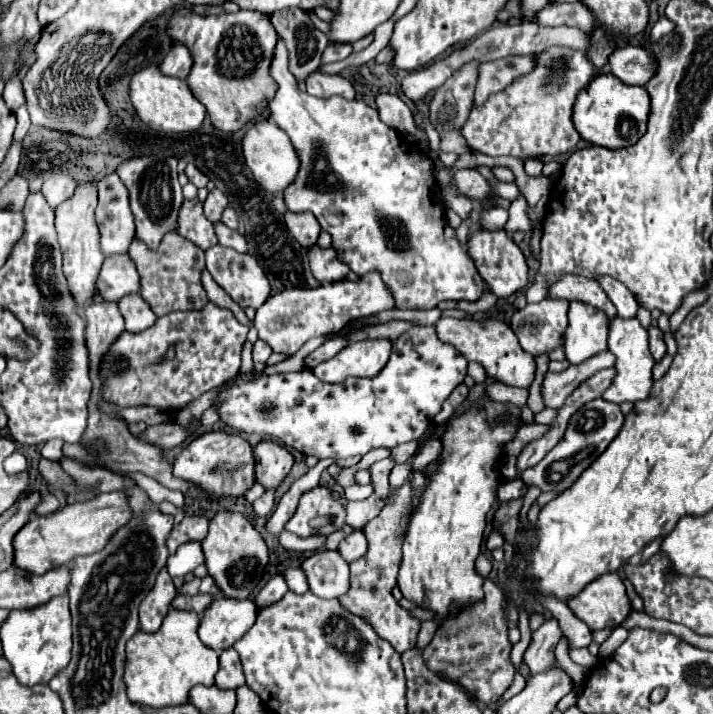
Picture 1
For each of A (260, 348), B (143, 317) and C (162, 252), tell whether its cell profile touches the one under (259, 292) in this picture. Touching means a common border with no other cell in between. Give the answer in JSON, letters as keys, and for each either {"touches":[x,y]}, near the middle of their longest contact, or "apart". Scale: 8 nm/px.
{"A":"apart","B":"apart","C":{"touches":[204,260]}}

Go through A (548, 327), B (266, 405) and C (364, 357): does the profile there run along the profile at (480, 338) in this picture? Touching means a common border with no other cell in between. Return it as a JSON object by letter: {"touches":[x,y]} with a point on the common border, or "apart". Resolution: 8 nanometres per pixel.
{"A":{"touches":[519,342]},"B":{"touches":[450,343]},"C":"apart"}

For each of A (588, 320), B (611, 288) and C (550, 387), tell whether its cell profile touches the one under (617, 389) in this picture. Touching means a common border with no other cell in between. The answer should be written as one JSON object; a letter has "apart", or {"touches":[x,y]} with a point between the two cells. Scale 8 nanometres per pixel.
{"A":{"touches":[608,337]},"B":{"touches":[626,318]},"C":{"touches":[613,355]}}

